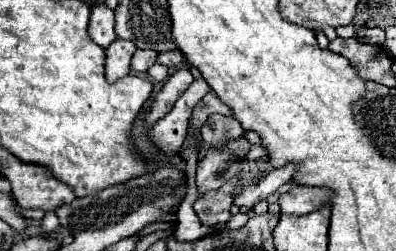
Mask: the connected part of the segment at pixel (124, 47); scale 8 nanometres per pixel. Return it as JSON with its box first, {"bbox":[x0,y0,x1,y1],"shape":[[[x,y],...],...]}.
{"bbox":[106,40,136,82],"shape":[[[114,40],[106,48],[106,80],[116,82],[130,74],[130,58],[136,52],[136,46],[130,40]]]}

